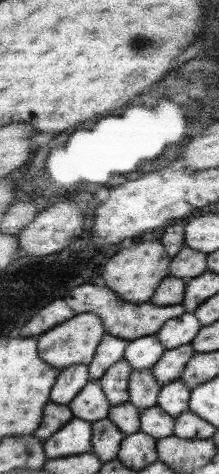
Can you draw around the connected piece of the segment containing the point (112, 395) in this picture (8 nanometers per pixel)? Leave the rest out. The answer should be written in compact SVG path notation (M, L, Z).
M121 359L112 364L97 381L110 406L117 406L128 401L127 385L132 368Z

